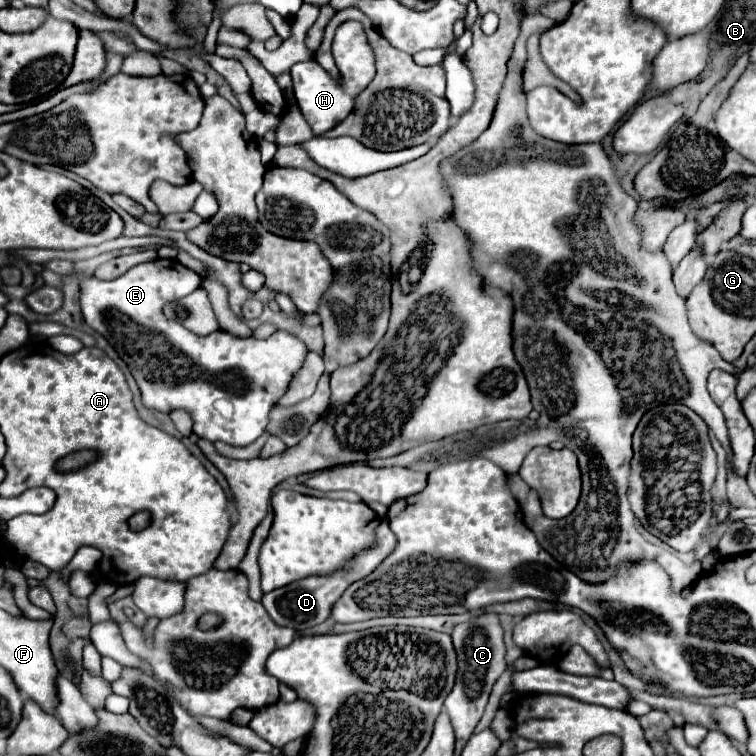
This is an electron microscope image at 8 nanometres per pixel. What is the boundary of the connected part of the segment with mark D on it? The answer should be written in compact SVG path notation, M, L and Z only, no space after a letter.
M381 520L377 530L375 530L375 546L361 550L359 554L355 554L345 568L329 574L329 576L309 576L309 578L301 578L299 582L291 582L285 588L277 588L269 594L263 596L263 606L269 612L269 616L273 618L273 622L277 622L279 626L287 626L293 628L297 632L303 632L307 628L313 628L321 622L325 622L331 616L331 608L333 604L341 598L341 594L347 590L349 584L353 584L355 580L361 580L365 576L369 576L385 558L389 552L393 552L397 540L387 524L387 520Z

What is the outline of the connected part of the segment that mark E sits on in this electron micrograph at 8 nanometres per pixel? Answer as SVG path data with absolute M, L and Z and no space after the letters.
M157 258L153 262L131 268L127 274L111 282L99 280L95 276L83 276L79 280L79 300L85 322L89 322L95 332L103 334L107 342L115 346L121 360L129 366L133 378L139 384L145 408L165 414L181 408L193 418L193 432L199 438L209 442L225 442L231 446L249 446L265 432L271 406L279 402L297 370L303 366L307 346L285 330L277 330L265 340L257 340L253 336L239 338L223 330L211 332L207 336L197 336L181 324L167 320L163 316L163 304L191 294L199 288L199 282L201 278L197 272L189 270L181 262Z

